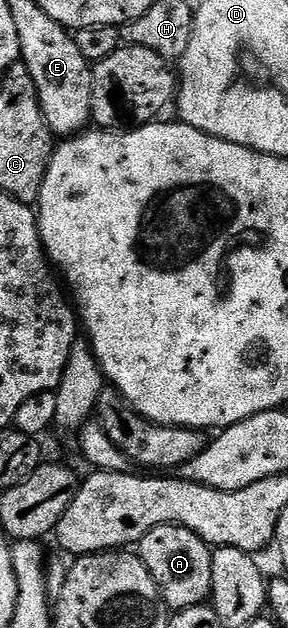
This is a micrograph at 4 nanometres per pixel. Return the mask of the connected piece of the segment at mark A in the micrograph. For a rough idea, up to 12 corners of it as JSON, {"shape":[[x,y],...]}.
{"shape":[[159,526],[138,556],[169,611],[205,605],[213,547]]}

